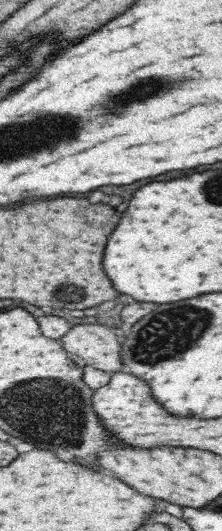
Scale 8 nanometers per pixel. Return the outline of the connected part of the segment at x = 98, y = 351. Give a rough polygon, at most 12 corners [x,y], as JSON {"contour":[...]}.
{"contour":[[77,324],[63,348],[85,364],[121,370],[121,342],[101,324]]}

